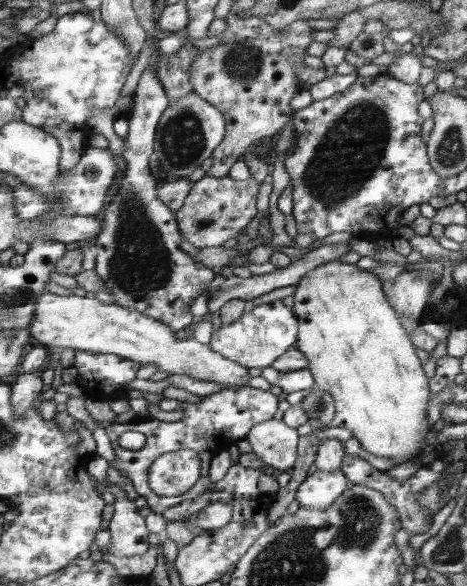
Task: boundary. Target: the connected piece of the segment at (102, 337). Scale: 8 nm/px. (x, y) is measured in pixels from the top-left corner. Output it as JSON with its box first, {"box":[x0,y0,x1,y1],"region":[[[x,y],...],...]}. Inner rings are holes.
{"box":[29,292,248,387],"region":[[[46,292],[36,297],[35,319],[29,332],[40,344],[50,349],[74,349],[100,354],[114,354],[136,364],[157,365],[159,376],[188,375],[200,381],[223,383],[224,387],[248,385],[248,367],[216,353],[210,345],[202,344],[195,338],[178,338],[166,322],[148,317],[134,309],[118,305],[105,305],[98,298],[70,294],[57,295]]]}

